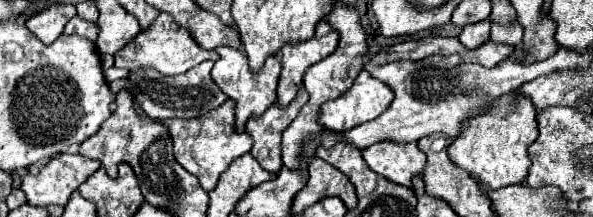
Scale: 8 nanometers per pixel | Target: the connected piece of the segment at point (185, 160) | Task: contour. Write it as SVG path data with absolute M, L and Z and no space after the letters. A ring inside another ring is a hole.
M226 100L222 106L214 108L214 112L206 114L206 116L198 116L194 120L158 120L162 122L174 142L174 158L200 180L200 186L210 192L220 174L232 164L232 160L236 160L238 156L250 152L252 148L252 140L246 134L238 134L234 130L234 100Z

